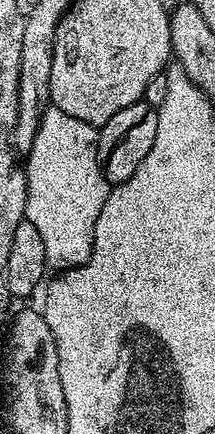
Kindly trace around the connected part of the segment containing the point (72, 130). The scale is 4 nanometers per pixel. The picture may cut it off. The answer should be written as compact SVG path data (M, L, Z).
M47 105L38 125L36 140L25 155L26 171L26 216L25 221L32 223L44 239L44 256L47 267L51 271L71 270L90 259L94 247L96 220L100 220L102 202L94 197L110 193L112 186L107 182L100 168L98 159L98 130L92 124L84 124L84 120L76 120L76 116L68 116L68 112L60 112L60 108Z

